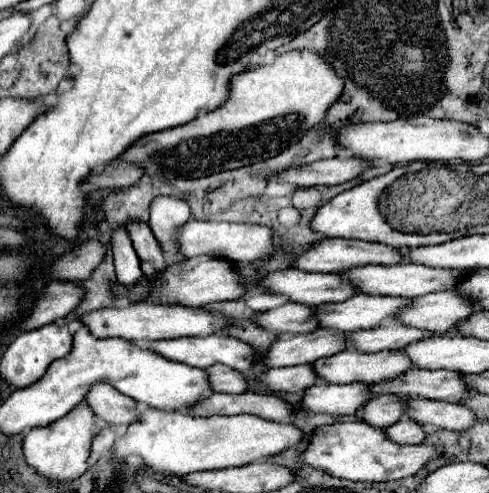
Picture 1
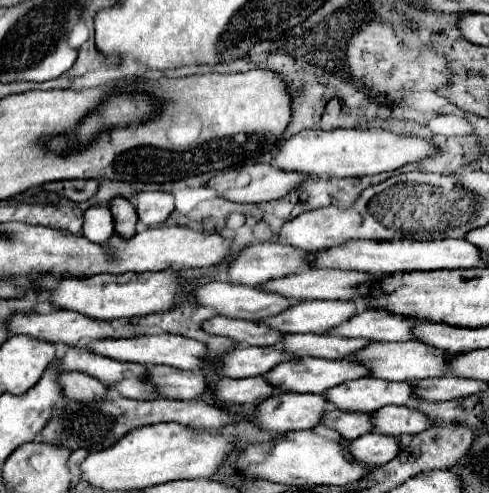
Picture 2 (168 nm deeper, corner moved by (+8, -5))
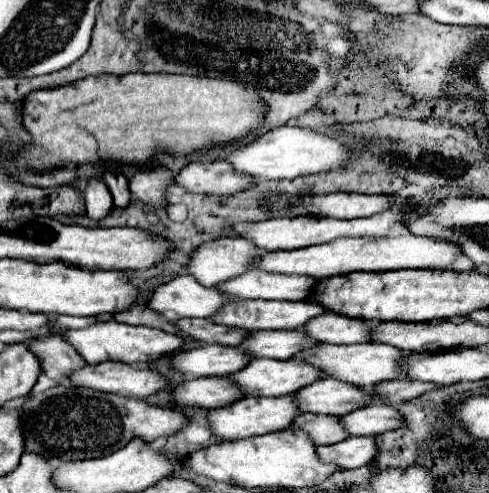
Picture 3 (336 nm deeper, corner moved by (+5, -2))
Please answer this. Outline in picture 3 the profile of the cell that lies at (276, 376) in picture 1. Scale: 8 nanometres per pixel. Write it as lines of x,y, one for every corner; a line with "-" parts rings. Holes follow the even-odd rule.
193,378
183,380
173,388
173,400
181,406
195,408
223,408
241,398
241,390
227,378

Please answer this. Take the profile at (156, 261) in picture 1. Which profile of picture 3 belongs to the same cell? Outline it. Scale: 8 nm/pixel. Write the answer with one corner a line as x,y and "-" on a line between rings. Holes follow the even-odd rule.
105,172
103,174
103,182
107,184
111,196
113,196
113,204
115,206
121,206
125,208
131,200
131,194
129,194
129,182
123,174
115,174
115,172

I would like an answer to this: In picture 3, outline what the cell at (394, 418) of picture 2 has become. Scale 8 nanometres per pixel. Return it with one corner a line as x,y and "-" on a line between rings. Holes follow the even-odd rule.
369,404
339,420
349,436
377,436
403,426
401,414
385,404

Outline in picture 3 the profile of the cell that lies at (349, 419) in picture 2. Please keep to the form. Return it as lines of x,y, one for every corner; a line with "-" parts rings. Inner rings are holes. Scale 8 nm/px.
297,414
291,428
299,428
309,434
309,438
319,444
335,444
345,440
349,434
339,424
335,416
321,416
321,414

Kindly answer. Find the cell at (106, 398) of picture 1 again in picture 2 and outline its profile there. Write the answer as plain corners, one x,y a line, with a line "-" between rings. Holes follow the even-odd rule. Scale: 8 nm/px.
64,373
60,383
64,395
72,401
102,401
108,397
108,389
98,379
84,373

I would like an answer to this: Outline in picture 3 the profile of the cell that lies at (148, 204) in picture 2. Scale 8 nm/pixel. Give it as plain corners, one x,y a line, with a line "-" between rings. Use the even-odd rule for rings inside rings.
165,166
153,170
141,170
129,178
131,196
151,206
165,204
165,192
169,184
173,184
173,174

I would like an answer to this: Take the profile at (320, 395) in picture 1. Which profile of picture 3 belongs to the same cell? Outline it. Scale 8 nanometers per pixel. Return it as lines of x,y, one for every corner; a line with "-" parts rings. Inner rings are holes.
279,396
279,398
241,398
235,404
229,404
225,408
209,410
207,420
213,436
221,440
239,440
247,436
259,436
259,434
269,434
277,430
285,430
291,426
293,418
299,414
295,408
295,402
291,396

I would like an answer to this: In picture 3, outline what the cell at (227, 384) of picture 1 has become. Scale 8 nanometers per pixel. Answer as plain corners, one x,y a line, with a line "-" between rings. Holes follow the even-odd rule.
121,362
83,366
69,374
73,386
87,386
99,392
115,392
131,398
147,398
167,386
167,380
149,368
131,368

